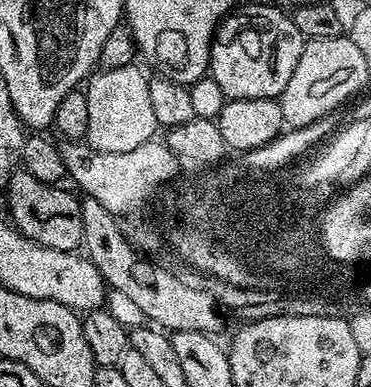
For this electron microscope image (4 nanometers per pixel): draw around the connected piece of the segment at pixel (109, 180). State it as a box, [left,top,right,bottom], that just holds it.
[59,141,181,217]

